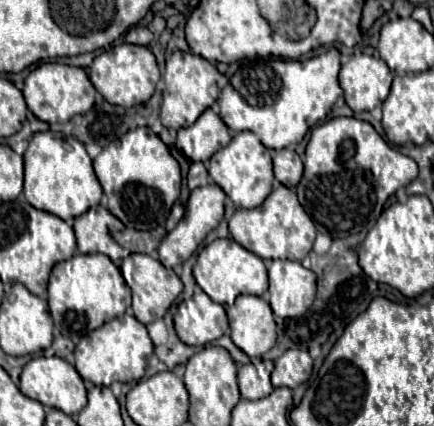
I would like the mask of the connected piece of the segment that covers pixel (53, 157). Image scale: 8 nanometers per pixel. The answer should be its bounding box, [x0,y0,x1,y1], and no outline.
[23,131,103,221]

